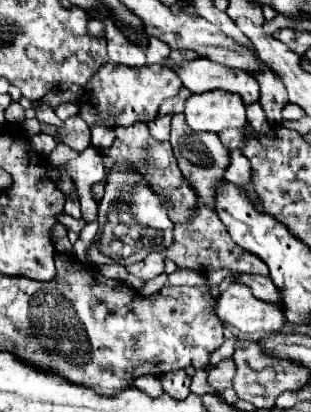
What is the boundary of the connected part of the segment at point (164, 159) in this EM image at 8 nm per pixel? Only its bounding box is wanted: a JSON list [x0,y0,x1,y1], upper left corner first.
[102,123,196,223]

